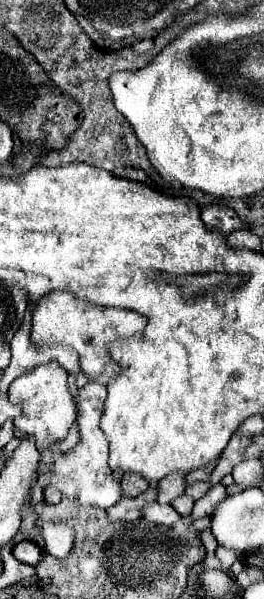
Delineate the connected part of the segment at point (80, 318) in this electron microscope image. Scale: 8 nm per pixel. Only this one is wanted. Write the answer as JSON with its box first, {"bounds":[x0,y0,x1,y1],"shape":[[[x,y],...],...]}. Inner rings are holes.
{"bounds":[31,290,147,384],"shape":[[[53,290],[33,310],[31,320],[31,344],[37,348],[45,348],[47,344],[63,344],[69,346],[79,354],[81,372],[97,384],[107,384],[111,378],[119,376],[121,366],[111,358],[107,346],[119,338],[131,338],[135,334],[143,334],[147,326],[147,318],[133,310],[119,310],[119,308],[103,308],[95,304],[79,302],[71,292]]]}

